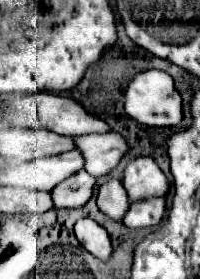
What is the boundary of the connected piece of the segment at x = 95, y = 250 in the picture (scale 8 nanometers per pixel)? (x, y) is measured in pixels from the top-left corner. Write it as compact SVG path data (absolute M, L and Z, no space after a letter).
M79 219L77 225L75 225L75 235L79 239L79 243L91 253L95 255L97 259L101 261L107 261L113 253L113 247L111 247L111 237L109 233L99 225L95 223L93 219Z

